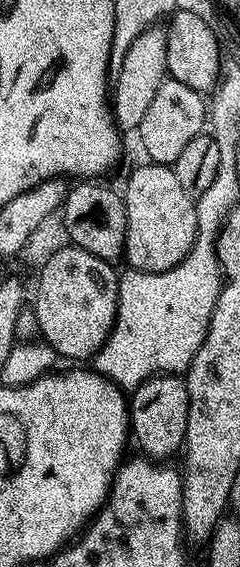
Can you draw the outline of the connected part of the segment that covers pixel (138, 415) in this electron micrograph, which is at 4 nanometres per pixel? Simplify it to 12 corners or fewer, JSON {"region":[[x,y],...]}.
{"region":[[178,374],[129,393],[130,431],[145,455],[183,451],[188,390]]}

